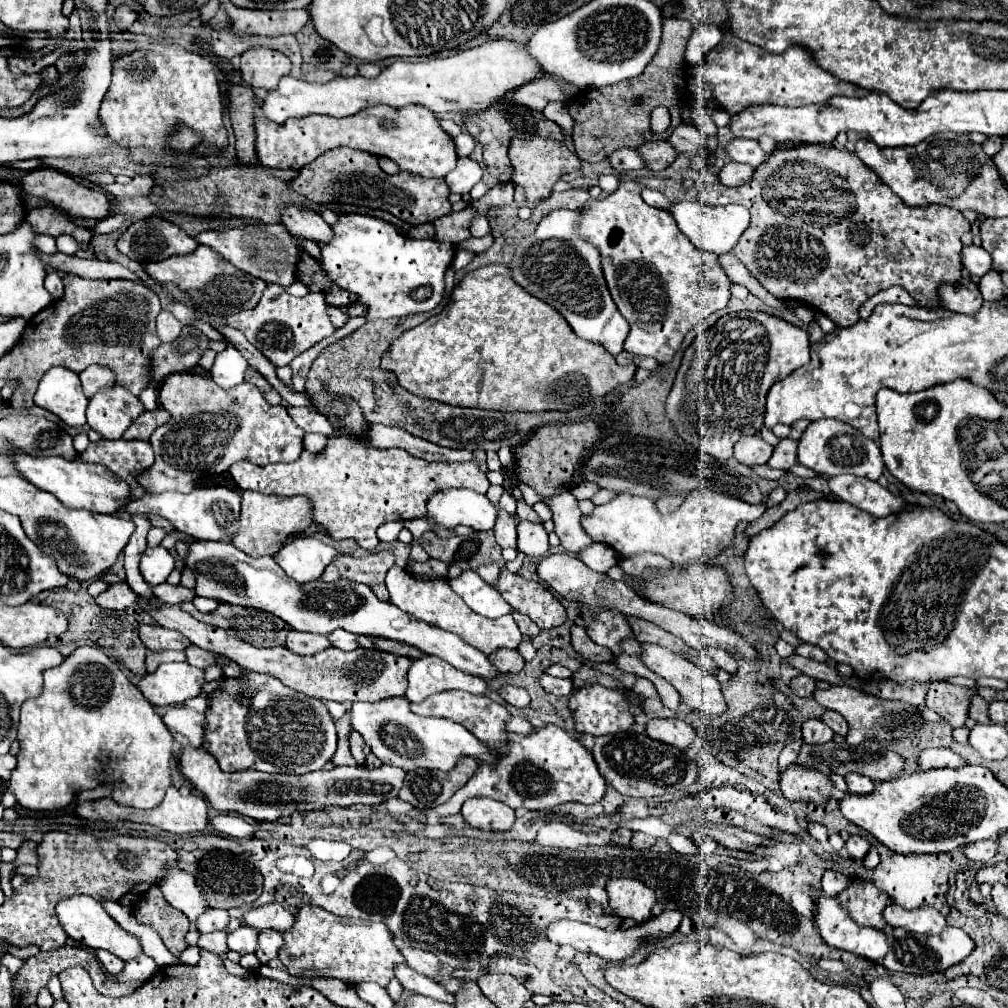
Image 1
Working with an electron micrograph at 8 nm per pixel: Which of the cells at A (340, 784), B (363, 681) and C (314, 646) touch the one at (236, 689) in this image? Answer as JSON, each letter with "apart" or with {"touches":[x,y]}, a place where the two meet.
{"A":{"touches":[254,769]},"B":{"touches":[285,684]},"C":"apart"}

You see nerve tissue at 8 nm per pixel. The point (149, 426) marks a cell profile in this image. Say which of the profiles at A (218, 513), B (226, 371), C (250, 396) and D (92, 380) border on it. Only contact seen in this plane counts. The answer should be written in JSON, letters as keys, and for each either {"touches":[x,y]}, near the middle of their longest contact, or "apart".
{"A":"apart","B":"apart","C":{"touches":[162,423]},"D":"apart"}

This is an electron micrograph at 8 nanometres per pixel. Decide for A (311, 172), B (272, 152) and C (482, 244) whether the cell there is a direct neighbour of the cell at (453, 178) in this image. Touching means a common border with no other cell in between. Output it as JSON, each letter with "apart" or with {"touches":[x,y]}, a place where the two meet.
{"A":{"touches":[447,184]},"B":{"touches":[453,168]},"C":"apart"}

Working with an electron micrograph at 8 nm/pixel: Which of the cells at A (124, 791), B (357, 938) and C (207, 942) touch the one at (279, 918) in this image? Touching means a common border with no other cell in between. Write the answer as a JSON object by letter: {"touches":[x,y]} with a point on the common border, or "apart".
{"A":"apart","B":{"touches":[293,924]},"C":"apart"}

